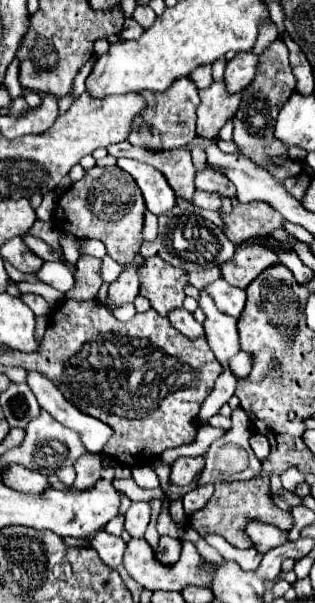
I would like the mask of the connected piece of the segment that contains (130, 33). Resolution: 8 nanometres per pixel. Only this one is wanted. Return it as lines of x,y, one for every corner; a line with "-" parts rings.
129,18
125,21
123,30
118,34
118,36
125,40
138,39
143,32
144,29
135,20

